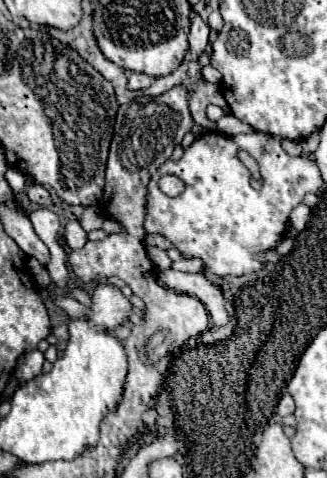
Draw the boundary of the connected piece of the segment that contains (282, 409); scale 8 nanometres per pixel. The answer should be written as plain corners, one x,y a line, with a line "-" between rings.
283,394
283,398
281,398
279,404
277,404
277,414
279,414
279,416
287,416
287,414
293,414
293,410
295,410
293,398
291,398
289,394

